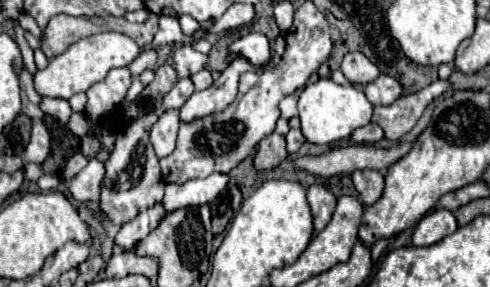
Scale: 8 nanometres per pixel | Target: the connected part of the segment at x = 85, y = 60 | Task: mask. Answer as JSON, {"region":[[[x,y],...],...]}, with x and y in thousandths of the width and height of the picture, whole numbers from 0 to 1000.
{"region":[[[218,108],[218,115],[202,115],[202,122],[182,122],[182,129],[149,150],[133,185],[104,206],[96,240],[76,247],[71,310],[84,338],[141,345],[153,324],[178,317],[190,289],[210,282],[231,233],[259,233],[284,185],[288,185],[288,164],[251,115]]]}

